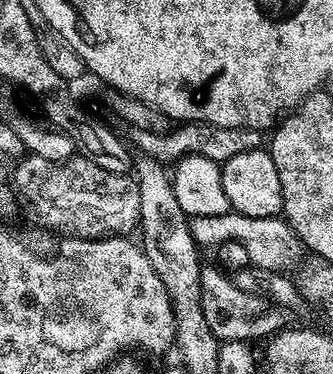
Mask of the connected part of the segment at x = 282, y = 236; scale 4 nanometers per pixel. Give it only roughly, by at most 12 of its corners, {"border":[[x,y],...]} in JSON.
{"border":[[193,216],[197,245],[246,246],[249,265],[295,273],[304,245],[283,218]]}

